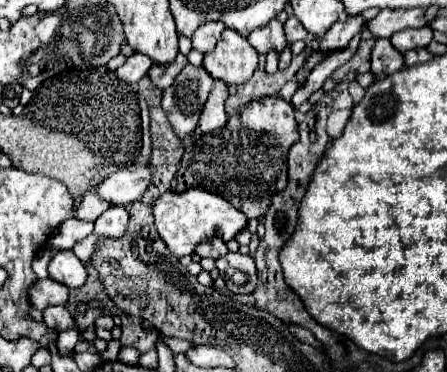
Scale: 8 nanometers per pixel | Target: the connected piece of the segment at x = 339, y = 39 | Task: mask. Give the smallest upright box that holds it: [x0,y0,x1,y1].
[318,16,366,50]

